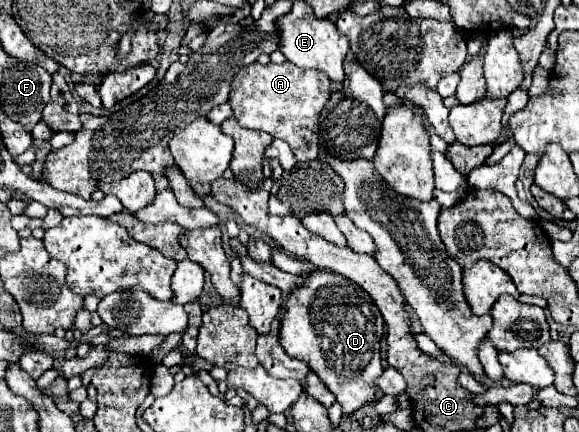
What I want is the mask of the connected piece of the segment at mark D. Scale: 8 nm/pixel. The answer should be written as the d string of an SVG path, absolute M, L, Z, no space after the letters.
M317 270L305 278L305 284L287 298L287 312L281 320L279 342L291 358L303 360L321 382L335 394L337 402L343 406L343 414L349 416L361 406L375 400L377 384L375 380L381 376L381 338L383 338L383 316L379 308L373 304L369 294L359 288L355 282L347 280L341 274L329 270Z

